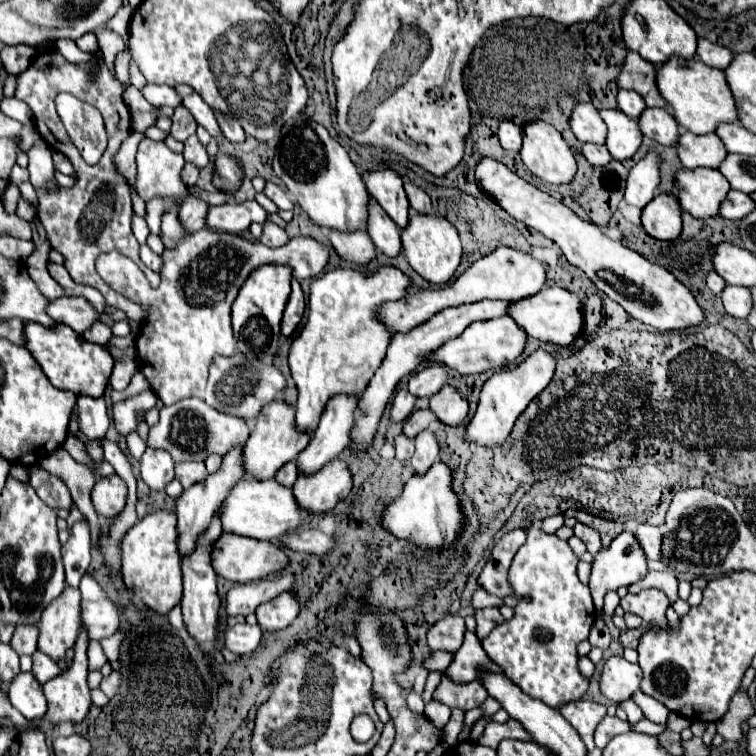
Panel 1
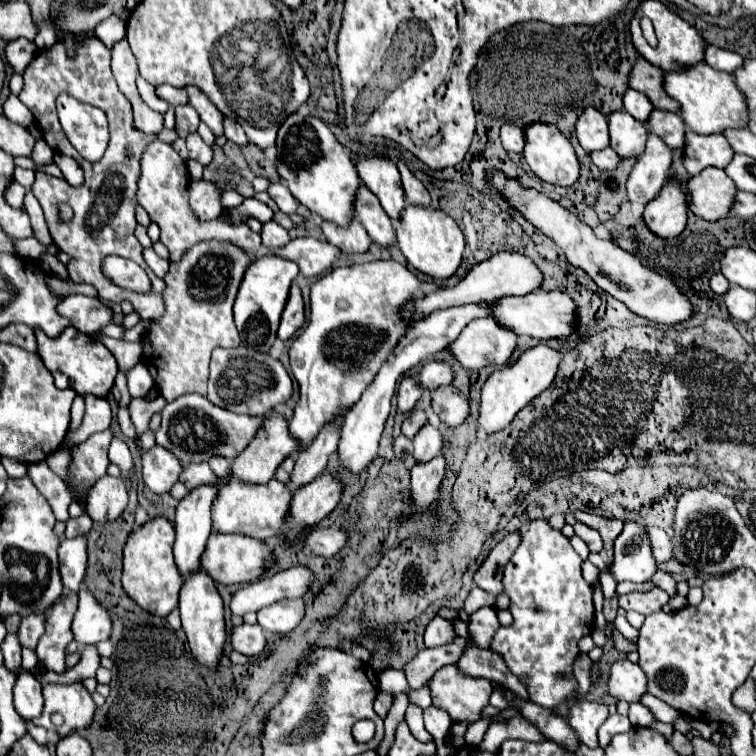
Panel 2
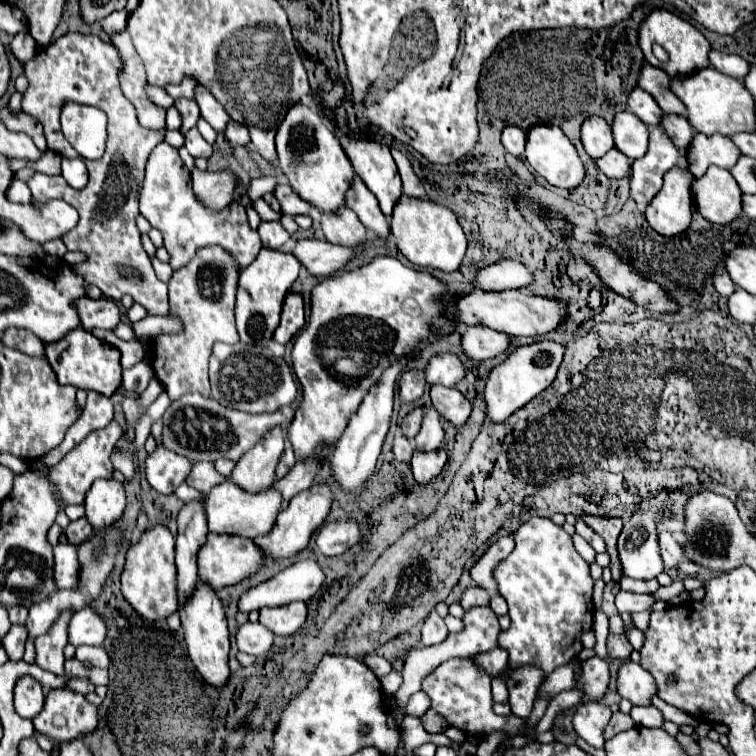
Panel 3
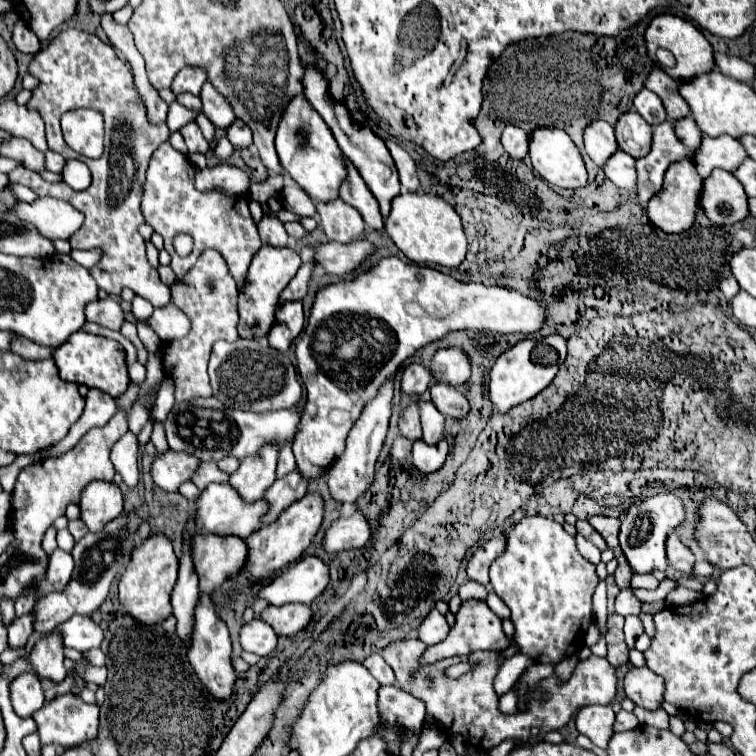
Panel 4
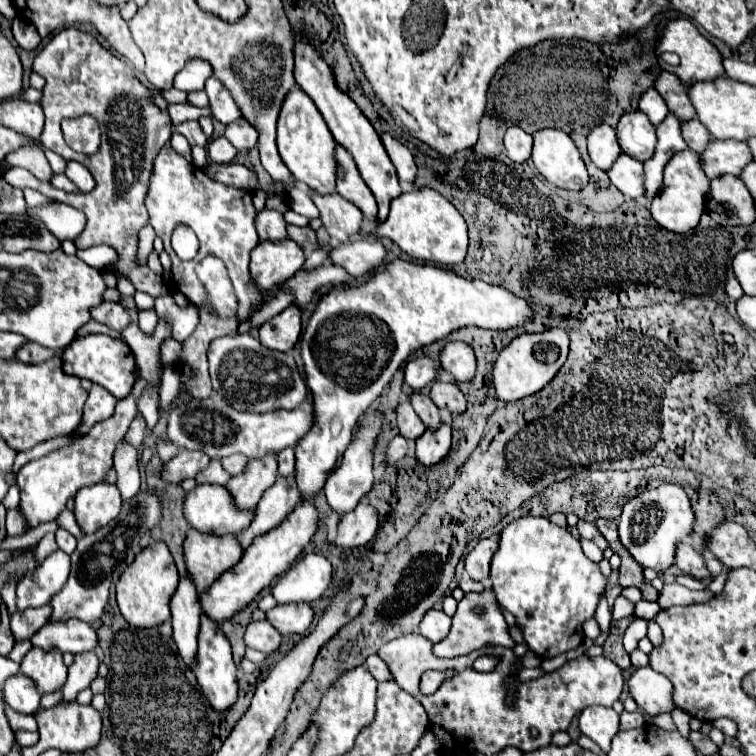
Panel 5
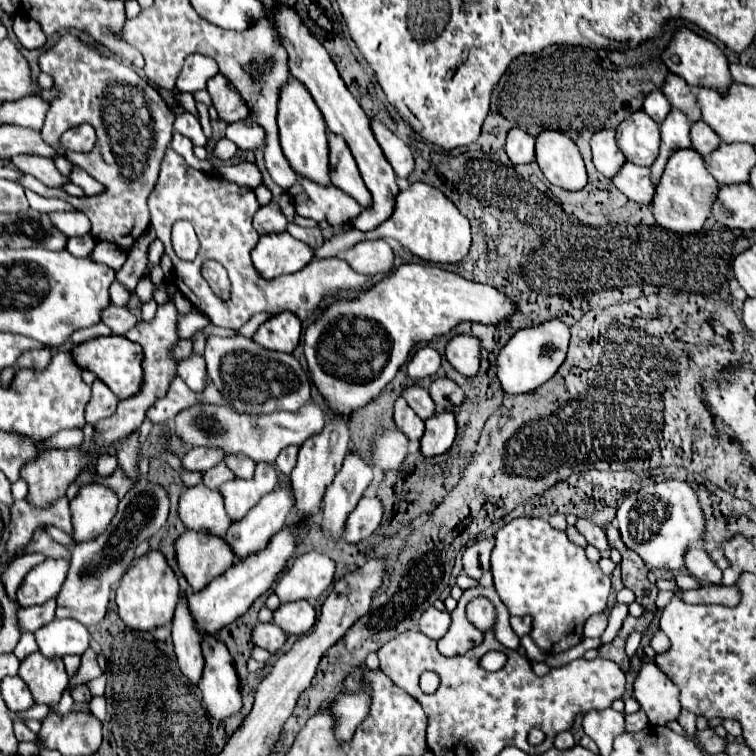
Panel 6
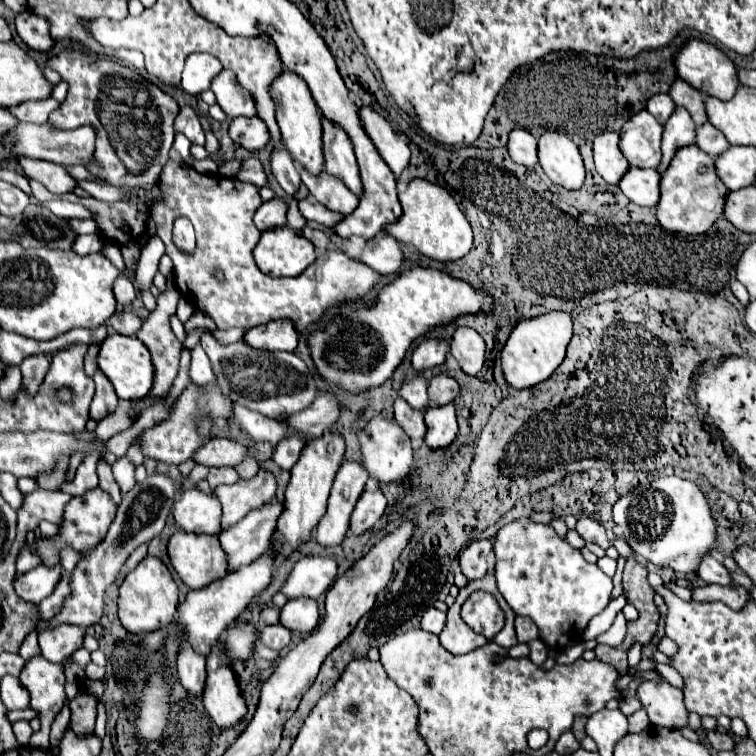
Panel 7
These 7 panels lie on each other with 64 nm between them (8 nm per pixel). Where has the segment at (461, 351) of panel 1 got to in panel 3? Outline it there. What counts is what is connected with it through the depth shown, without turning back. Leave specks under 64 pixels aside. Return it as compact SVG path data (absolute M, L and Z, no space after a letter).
M472 326L462 328L462 348L468 358L472 360L488 360L502 354L510 344L510 336L484 328Z

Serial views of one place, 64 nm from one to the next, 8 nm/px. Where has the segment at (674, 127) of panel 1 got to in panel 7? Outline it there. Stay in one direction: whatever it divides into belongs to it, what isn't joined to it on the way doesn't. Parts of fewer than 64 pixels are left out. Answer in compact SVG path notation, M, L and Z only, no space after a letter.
M710 122L698 126L698 130L696 130L696 144L712 158L718 158L722 152L726 152L730 148L730 142Z

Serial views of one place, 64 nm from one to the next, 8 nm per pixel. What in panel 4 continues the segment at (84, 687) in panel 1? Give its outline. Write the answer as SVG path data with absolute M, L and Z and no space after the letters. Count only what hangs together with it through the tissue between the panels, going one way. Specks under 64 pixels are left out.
M64 694L64 696L54 698L50 704L44 704L40 708L40 712L34 712L32 718L38 724L38 734L40 734L42 746L58 744L62 748L74 748L74 746L92 742L98 736L98 706L86 704L74 694Z

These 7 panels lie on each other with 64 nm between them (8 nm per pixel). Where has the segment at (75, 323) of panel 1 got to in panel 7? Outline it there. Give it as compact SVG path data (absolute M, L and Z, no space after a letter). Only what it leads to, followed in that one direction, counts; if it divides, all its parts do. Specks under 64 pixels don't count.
M122 312L122 314L114 314L110 318L110 324L112 328L118 332L118 334L124 334L124 336L136 336L136 332L142 328L142 318L136 316L134 312Z

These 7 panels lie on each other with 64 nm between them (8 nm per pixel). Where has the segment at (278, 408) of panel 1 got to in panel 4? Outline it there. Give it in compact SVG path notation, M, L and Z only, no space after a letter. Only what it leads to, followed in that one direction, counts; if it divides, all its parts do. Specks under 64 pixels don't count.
M268 444L268 448L260 450L260 456L244 458L240 468L230 476L228 484L242 496L242 500L252 504L260 500L276 480L276 462L278 448L276 444Z

